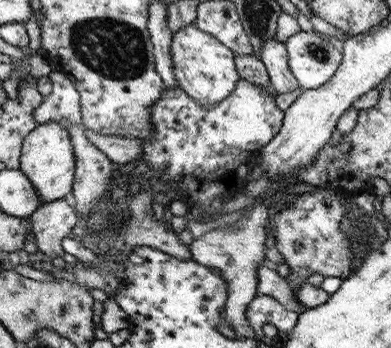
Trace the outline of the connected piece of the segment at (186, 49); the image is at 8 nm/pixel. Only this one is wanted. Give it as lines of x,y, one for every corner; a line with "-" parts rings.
187,24
173,34
171,64
180,88
203,106
217,105
226,100
240,79
235,66
235,53
211,34
199,30
195,24

